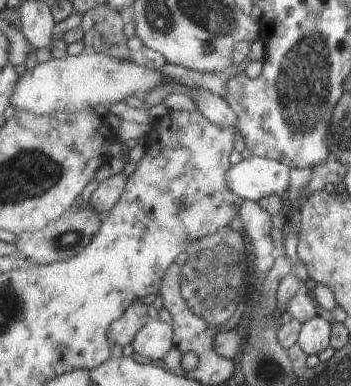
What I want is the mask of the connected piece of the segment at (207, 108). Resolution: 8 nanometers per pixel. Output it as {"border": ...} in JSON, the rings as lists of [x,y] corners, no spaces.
{"border":[[[191,89],[190,92],[191,100],[197,106],[196,110],[205,118],[220,127],[233,127],[237,135],[240,134],[236,128],[236,115],[227,104],[226,99],[205,89]]]}

